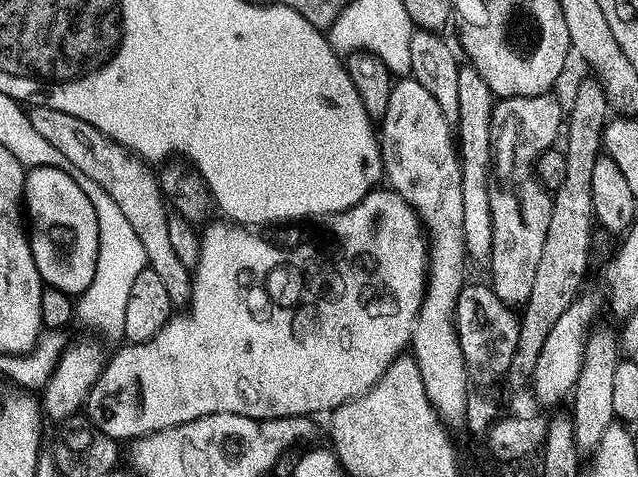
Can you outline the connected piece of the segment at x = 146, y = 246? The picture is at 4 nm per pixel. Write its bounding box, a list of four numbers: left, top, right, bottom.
[28,105,193,308]

